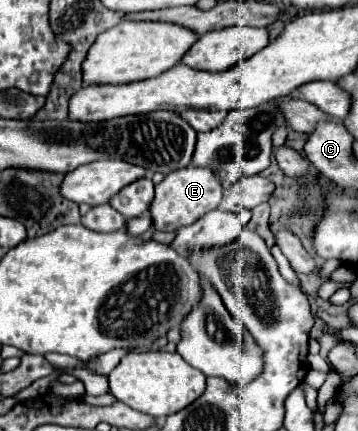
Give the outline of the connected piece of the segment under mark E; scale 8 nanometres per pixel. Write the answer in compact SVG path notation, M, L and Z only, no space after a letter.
M187 166L181 170L175 170L163 178L161 184L155 186L155 200L151 208L153 216L153 228L163 232L173 232L183 226L193 224L203 214L215 210L223 198L223 186L221 180L209 170L209 168L197 168Z

